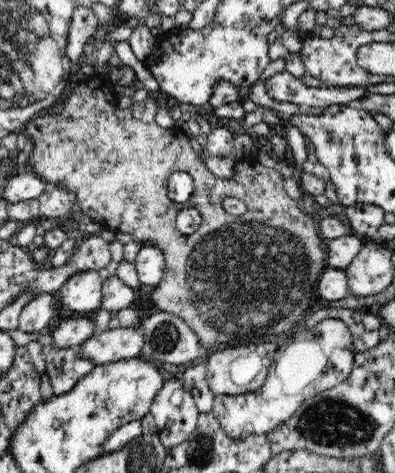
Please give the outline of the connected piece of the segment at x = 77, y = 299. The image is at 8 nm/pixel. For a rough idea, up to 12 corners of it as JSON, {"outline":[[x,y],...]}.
{"outline":[[98,271],[74,273],[56,293],[83,315],[101,305]]}

